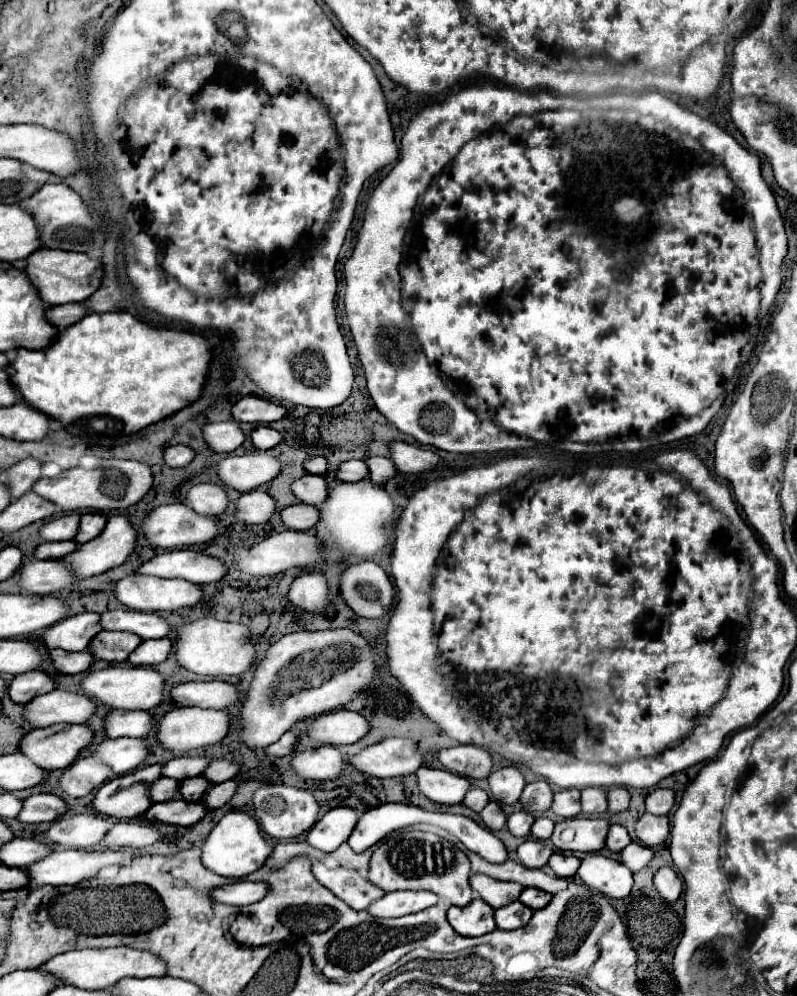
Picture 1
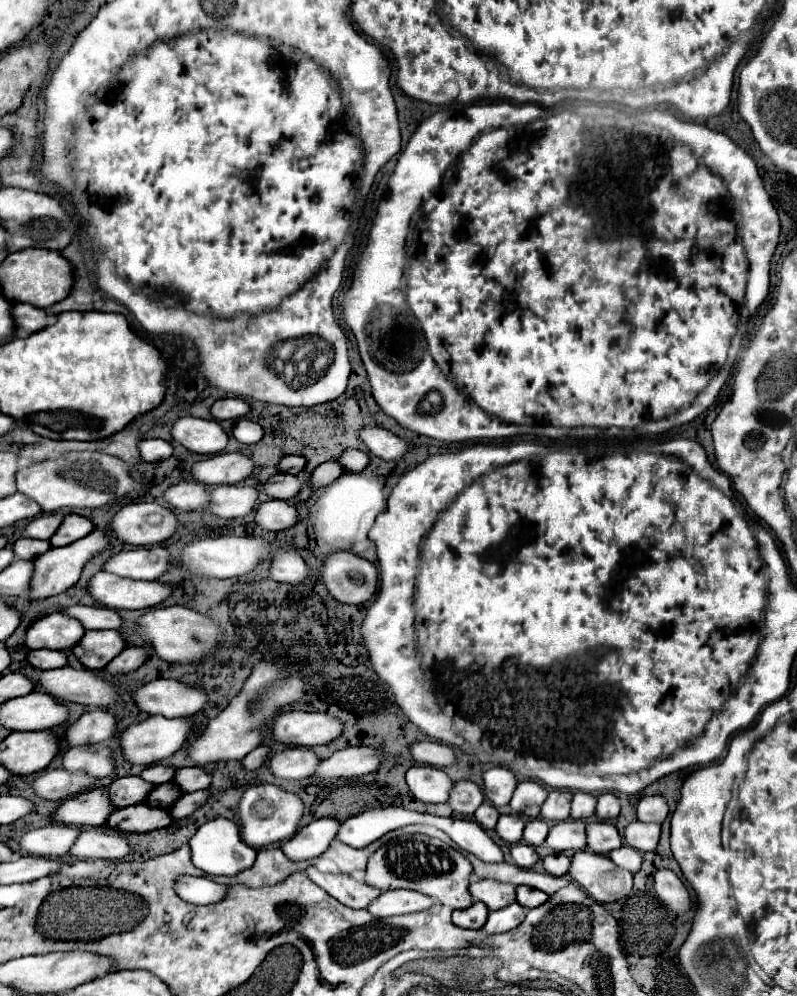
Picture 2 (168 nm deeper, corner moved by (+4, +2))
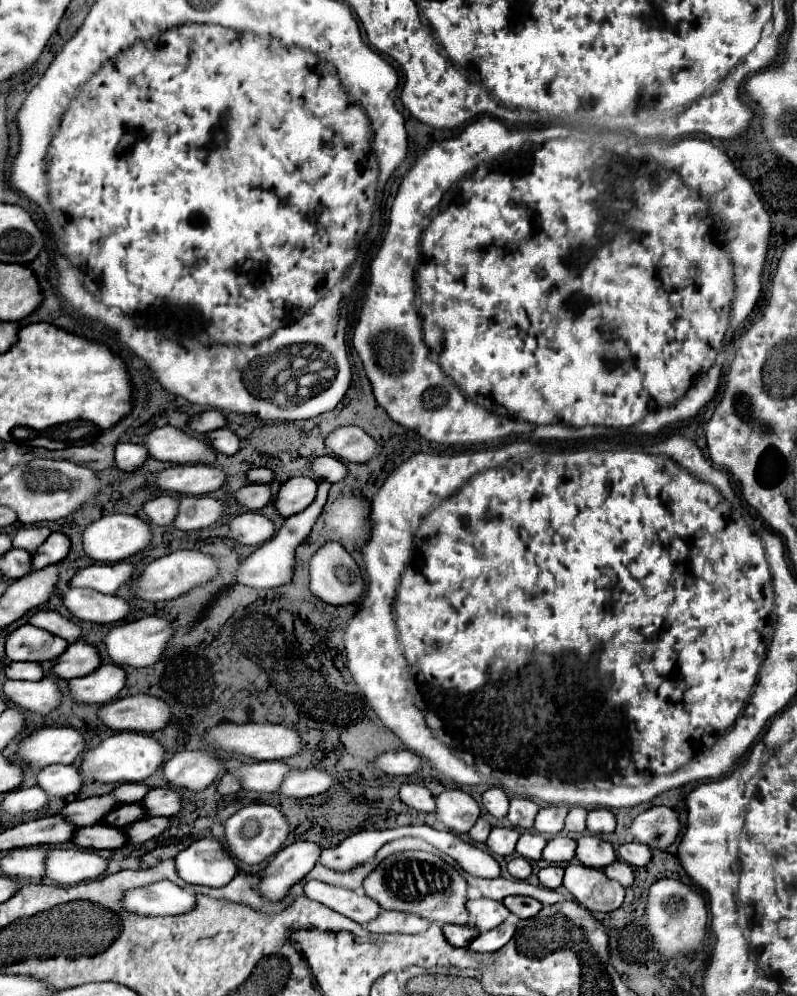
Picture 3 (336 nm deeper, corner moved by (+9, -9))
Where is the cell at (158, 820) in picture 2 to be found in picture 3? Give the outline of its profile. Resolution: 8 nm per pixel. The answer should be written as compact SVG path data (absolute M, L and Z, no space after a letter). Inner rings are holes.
M96 823L92 827L80 827L72 841L88 849L118 849L128 843L128 837L122 827L106 827L106 823Z

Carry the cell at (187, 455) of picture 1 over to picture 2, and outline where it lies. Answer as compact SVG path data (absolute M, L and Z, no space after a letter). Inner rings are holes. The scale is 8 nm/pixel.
M143 438L143 440L139 440L137 446L139 446L139 456L143 462L161 462L173 454L173 446L165 440Z

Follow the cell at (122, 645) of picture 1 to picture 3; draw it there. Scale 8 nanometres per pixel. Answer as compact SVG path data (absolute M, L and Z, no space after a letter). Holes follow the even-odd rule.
M80 639L68 645L68 649L56 659L52 671L56 677L76 679L76 677L84 677L92 673L100 665L102 665L102 659L100 659L98 649L92 643Z

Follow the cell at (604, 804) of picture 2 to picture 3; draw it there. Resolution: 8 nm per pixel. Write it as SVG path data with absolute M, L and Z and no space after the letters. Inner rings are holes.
M592 809L588 813L586 827L590 833L600 835L600 833L612 833L616 827L616 817L612 815L610 809Z

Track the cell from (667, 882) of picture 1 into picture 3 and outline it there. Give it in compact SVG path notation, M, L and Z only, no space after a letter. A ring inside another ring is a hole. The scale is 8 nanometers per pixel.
M660 879L650 885L646 899L646 923L654 937L654 947L664 955L692 953L710 937L708 908L704 893L680 883L678 879Z

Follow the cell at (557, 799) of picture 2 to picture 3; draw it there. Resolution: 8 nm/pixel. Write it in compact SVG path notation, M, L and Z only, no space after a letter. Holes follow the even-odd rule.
M550 805L542 807L536 815L534 829L538 833L560 833L564 829L564 819L566 819L568 807L564 805Z

